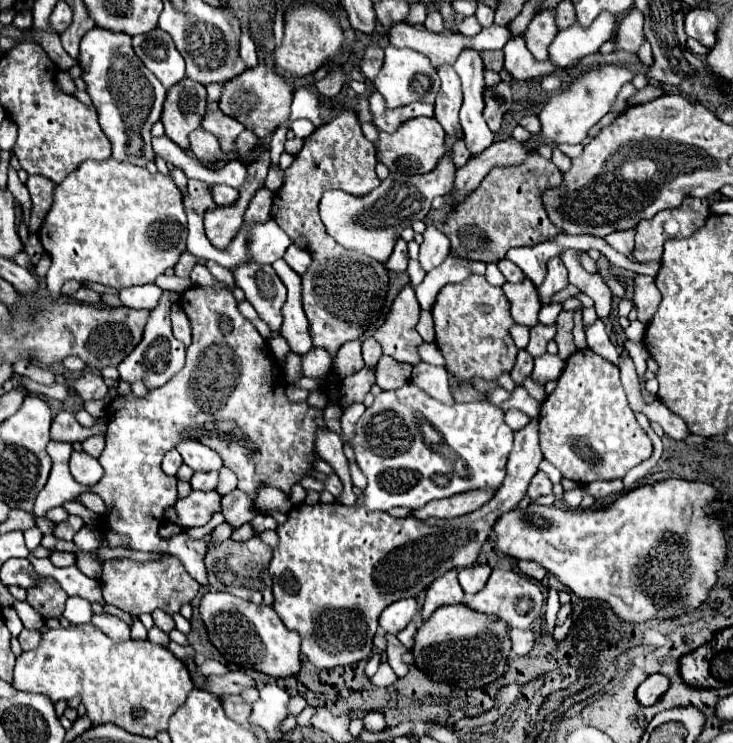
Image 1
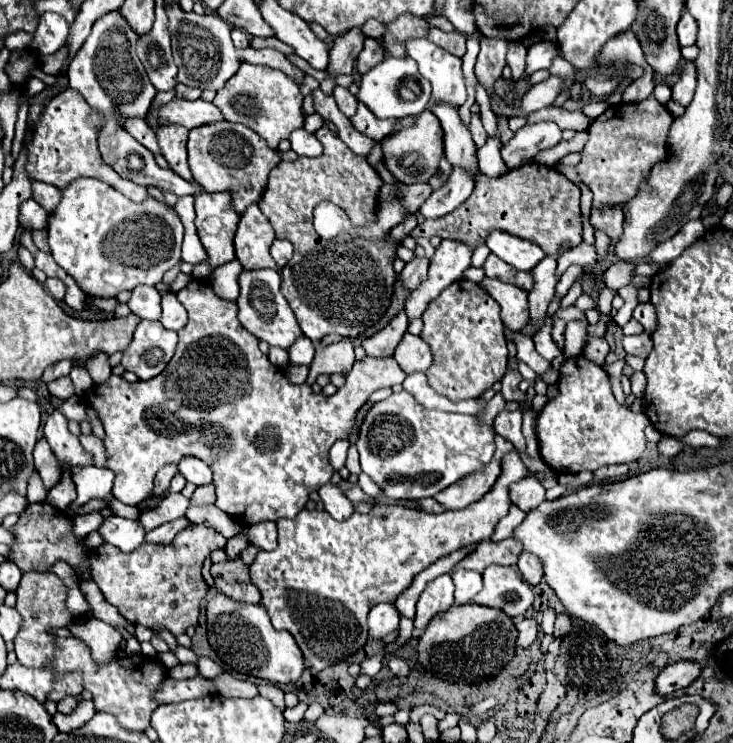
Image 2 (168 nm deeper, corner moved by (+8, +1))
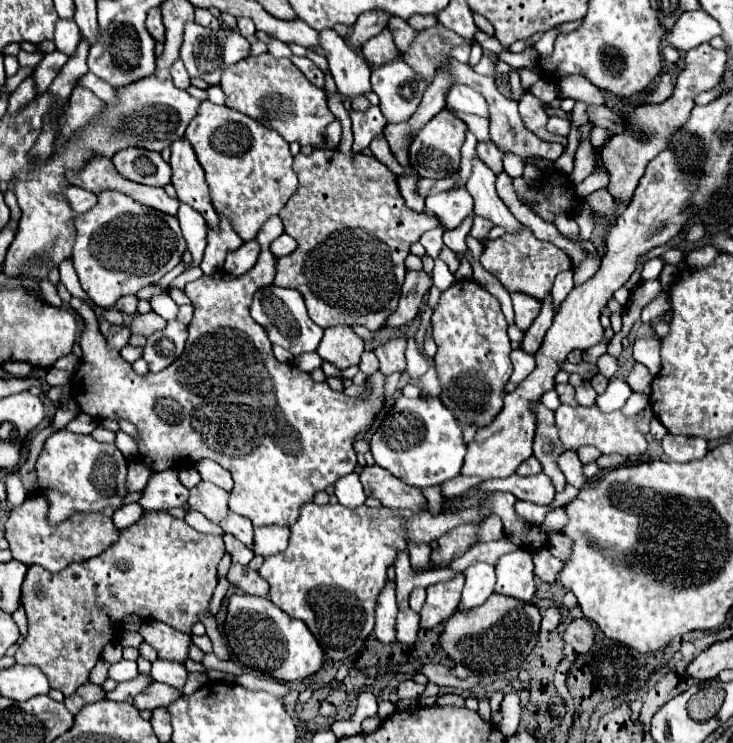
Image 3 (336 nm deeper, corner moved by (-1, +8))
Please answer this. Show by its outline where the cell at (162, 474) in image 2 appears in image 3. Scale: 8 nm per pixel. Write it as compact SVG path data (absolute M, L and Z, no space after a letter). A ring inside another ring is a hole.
M169 468L151 474L139 504L143 506L143 510L171 510L183 506L187 498L189 498L189 490L179 482L177 472Z

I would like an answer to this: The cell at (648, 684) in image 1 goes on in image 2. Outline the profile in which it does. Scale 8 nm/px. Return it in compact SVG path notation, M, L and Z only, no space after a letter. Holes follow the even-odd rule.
M678 661L678 663L670 663L666 665L656 681L654 681L654 689L658 695L670 695L676 689L684 689L688 687L696 677L700 675L700 665L692 663L692 661Z

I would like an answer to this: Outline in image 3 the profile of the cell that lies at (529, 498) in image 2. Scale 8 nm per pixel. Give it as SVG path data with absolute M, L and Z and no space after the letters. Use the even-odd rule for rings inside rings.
M511 474L509 478L499 478L499 480L489 480L483 482L479 486L479 490L483 492L511 492L517 500L527 500L533 504L541 504L547 506L553 502L555 496L555 488L549 482L549 478L545 478L545 474L537 474L537 476L519 476L519 474Z

